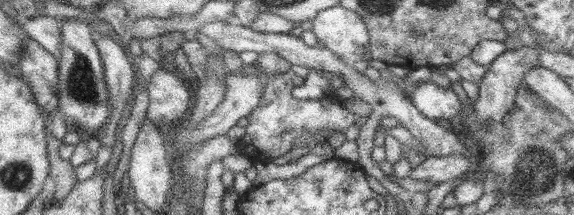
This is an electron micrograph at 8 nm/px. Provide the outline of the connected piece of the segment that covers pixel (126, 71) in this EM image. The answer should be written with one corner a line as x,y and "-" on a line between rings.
94,36
97,56
103,70
103,82
107,90
107,108
109,117
99,127
95,139
101,146
112,146
115,129
121,118
122,110
127,98
130,96
131,83
133,82
133,70
129,60
125,57
119,44
115,44
110,37

